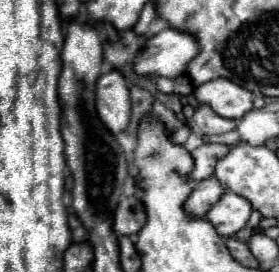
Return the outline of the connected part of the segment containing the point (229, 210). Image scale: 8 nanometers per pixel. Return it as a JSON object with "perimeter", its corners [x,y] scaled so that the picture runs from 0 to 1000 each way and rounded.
{"perimeter":[[[810,699],[789,735],[753,757],[753,772],[738,779],[738,809],[774,838],[774,853],[789,868],[832,868],[853,846],[867,846],[896,801],[903,757],[882,728]]]}

